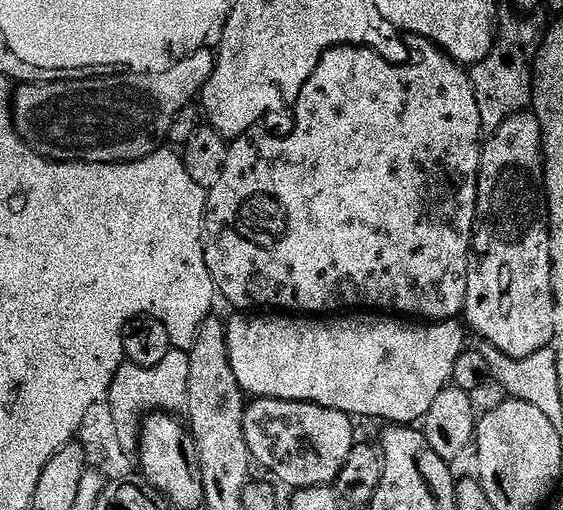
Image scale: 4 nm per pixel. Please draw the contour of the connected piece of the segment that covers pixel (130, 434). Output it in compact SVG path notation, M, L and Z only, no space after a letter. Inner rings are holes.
M172 348L169 356L165 356L161 364L153 364L153 368L141 368L129 361L120 365L117 376L113 376L113 384L109 388L105 403L112 410L116 439L126 454L131 456L138 451L141 423L148 415L156 412L186 411L190 363L191 356L186 349Z

